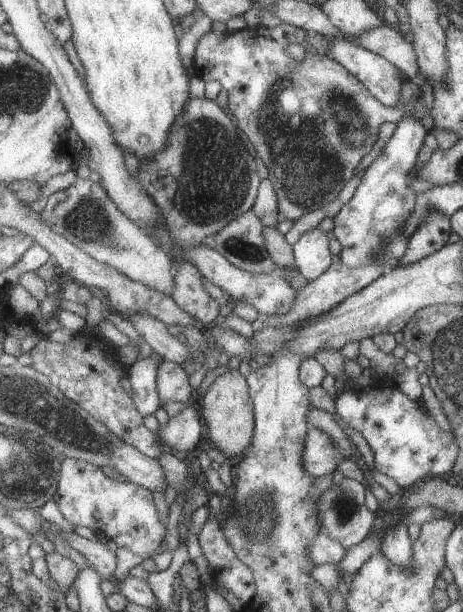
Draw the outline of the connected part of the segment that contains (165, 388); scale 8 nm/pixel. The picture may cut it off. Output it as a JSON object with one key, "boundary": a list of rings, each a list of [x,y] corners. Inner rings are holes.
{"boundary":[[[163,360],[157,380],[162,403],[172,400],[189,405],[196,401],[192,385],[190,385],[190,377],[179,363]]]}

